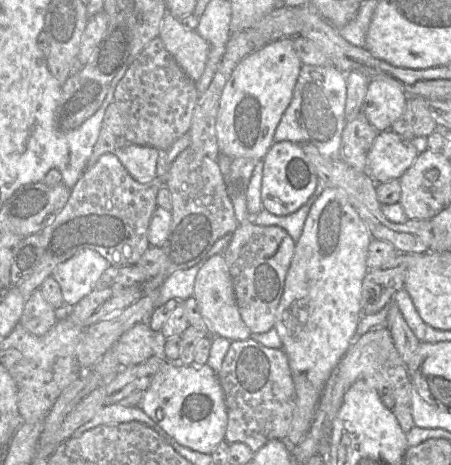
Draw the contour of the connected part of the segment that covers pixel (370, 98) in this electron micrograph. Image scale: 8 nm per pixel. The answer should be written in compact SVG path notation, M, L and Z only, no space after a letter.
M375 76L369 81L362 112L378 132L388 130L395 120L402 117L408 96L401 85L392 78L388 76Z

